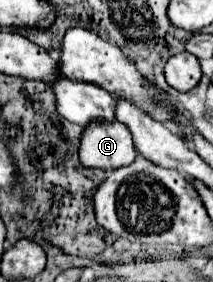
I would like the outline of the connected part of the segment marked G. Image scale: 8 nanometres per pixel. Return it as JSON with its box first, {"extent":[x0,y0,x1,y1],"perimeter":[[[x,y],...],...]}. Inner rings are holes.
{"extent":[79,124,137,170],"perimeter":[[[87,124],[81,134],[79,158],[83,166],[113,170],[135,160],[137,152],[125,124]]]}

